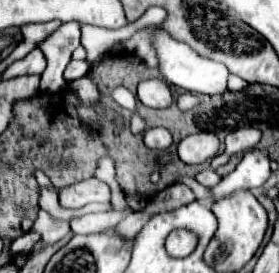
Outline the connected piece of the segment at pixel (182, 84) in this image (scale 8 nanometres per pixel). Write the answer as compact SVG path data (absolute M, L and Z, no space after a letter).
M151 30L151 46L155 50L157 56L157 68L163 74L163 78L169 84L175 84L187 92L197 92L197 94L219 94L219 92L227 92L227 68L221 62L215 62L207 56L197 54L189 44L179 42L175 38L171 38L165 30Z

